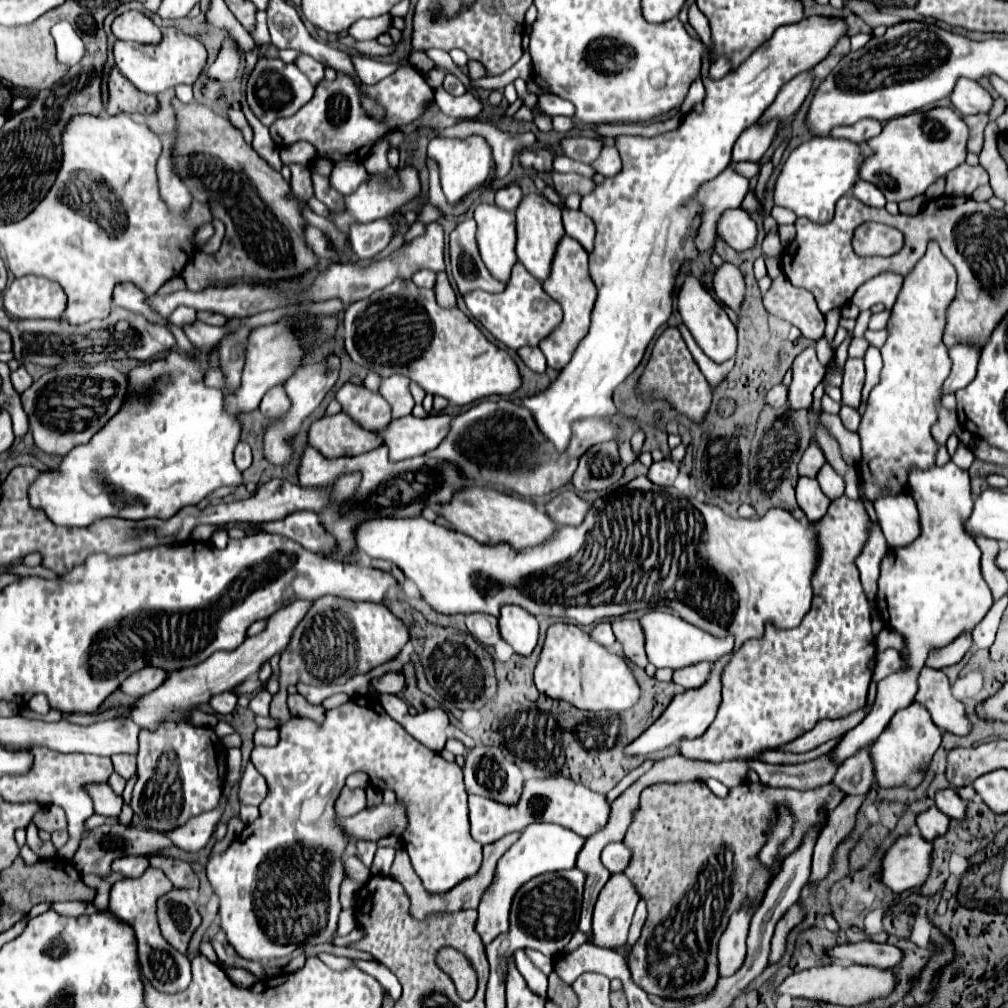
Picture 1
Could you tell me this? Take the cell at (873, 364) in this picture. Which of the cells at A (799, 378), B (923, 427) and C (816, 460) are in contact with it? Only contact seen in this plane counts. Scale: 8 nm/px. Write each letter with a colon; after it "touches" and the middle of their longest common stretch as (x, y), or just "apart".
A: apart
B: touches (879, 377)
C: apart

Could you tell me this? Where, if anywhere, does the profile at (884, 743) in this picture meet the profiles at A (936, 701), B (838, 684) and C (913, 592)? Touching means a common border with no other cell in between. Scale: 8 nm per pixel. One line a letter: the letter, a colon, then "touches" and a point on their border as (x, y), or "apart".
A: touches (929, 714)
B: apart
C: touches (890, 720)

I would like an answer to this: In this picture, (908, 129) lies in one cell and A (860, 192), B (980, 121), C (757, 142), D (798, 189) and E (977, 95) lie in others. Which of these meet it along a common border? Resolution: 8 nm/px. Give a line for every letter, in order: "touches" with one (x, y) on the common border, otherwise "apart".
A: touches (875, 186)
B: touches (967, 131)
C: apart
D: touches (863, 158)
E: touches (956, 110)

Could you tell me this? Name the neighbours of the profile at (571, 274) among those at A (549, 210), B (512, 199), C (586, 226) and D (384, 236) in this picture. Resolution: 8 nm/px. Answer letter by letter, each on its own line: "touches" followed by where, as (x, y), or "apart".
A: touches (552, 258)
B: apart
C: touches (577, 242)
D: apart

